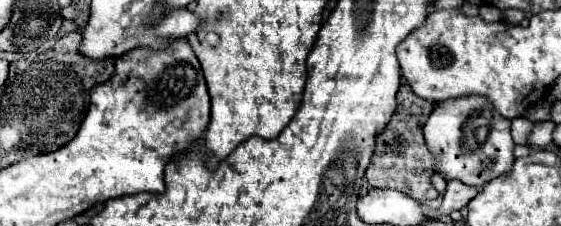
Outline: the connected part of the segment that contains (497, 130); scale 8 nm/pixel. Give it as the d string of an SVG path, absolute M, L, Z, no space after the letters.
M480 95L436 103L424 125L424 137L438 163L436 171L442 173L446 181L460 179L466 185L482 187L498 175L508 173L514 163L510 121L498 115L498 111L490 107L490 101Z

